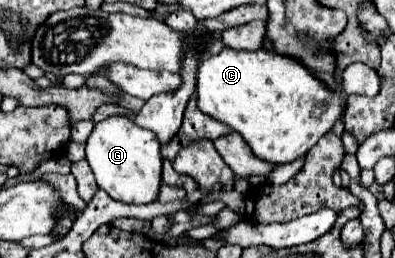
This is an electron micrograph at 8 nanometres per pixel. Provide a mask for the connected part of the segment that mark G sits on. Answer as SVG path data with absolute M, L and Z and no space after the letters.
M112 115L94 125L86 141L86 159L100 189L122 203L152 203L158 197L162 163L160 141L148 129L132 123L132 117Z

